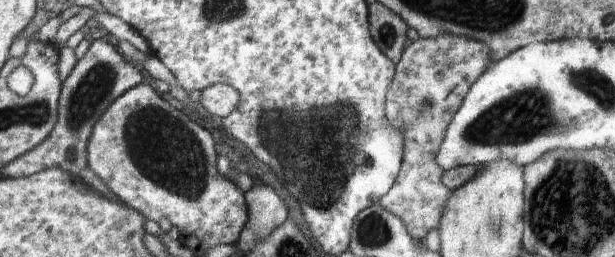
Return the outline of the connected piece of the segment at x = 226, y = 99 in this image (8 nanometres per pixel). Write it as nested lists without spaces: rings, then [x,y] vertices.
[[[214,83],[201,90],[200,104],[214,116],[227,117],[241,101],[241,94],[224,83]]]

